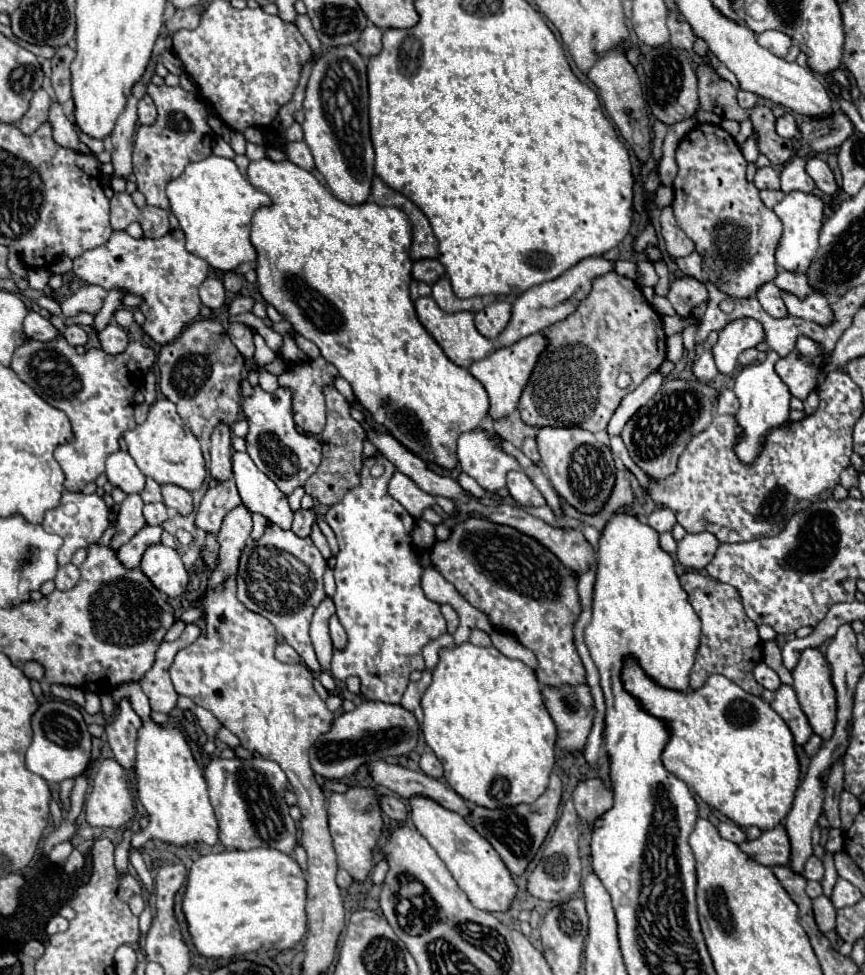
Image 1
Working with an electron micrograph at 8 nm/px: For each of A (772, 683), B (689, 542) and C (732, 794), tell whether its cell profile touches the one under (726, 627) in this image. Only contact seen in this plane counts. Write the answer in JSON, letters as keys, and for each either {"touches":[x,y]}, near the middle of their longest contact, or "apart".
{"A":{"touches":[754,676]},"B":{"touches":[694,569]},"C":{"touches":[728,679]}}

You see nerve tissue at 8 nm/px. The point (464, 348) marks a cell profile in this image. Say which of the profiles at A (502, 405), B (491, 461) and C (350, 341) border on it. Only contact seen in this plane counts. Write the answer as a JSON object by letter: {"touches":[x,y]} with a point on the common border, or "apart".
{"A":{"touches":[482,358]},"B":"apart","C":{"touches":[435,339]}}

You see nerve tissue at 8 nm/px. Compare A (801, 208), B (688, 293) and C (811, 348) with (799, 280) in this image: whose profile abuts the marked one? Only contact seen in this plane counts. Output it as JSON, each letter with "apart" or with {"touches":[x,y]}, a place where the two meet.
{"A":{"touches":[791,272]},"B":"apart","C":"apart"}

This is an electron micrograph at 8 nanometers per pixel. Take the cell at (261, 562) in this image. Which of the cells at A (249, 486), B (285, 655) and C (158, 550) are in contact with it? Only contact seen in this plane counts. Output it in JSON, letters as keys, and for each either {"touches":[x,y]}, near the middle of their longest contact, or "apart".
{"A":{"touches":[279,526]},"B":{"touches":[293,648]},"C":"apart"}

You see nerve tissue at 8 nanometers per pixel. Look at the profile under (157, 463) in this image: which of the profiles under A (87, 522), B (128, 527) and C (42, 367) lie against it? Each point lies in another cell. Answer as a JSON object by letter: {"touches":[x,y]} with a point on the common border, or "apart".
{"A":"apart","B":"apart","C":{"touches":[128,430]}}

